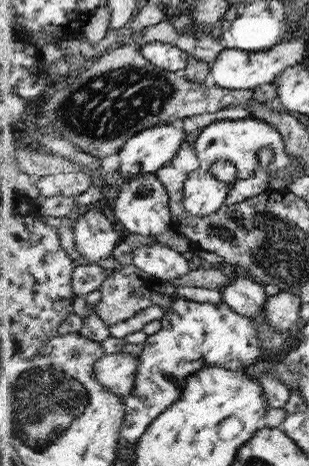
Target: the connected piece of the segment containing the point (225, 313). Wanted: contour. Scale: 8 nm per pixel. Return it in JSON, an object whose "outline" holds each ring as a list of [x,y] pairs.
{"outline":[[[177,297],[161,321],[162,329],[149,339],[139,355],[137,386],[124,398],[126,419],[121,431],[131,447],[140,442],[155,420],[184,397],[189,377],[211,365],[246,373],[259,355],[257,318],[237,313],[225,302],[216,305]]]}

